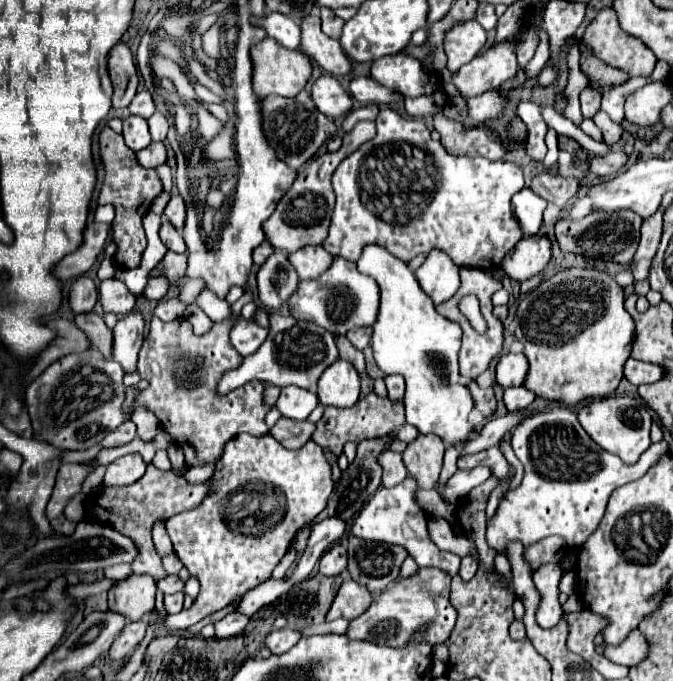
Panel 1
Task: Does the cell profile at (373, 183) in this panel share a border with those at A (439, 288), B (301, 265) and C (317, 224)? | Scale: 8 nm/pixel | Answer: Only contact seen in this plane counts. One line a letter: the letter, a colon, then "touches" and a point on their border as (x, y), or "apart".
A: touches (447, 256)
B: touches (327, 251)
C: touches (333, 173)

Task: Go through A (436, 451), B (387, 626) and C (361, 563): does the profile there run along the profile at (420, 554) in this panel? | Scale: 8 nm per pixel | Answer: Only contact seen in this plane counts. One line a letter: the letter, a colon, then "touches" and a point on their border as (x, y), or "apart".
A: touches (413, 480)
B: touches (436, 567)
C: touches (382, 542)

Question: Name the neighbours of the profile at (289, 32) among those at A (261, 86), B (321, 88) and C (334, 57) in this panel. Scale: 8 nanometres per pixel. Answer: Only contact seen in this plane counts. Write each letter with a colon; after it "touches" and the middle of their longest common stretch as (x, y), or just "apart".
A: touches (281, 44)
B: apart
C: touches (300, 35)

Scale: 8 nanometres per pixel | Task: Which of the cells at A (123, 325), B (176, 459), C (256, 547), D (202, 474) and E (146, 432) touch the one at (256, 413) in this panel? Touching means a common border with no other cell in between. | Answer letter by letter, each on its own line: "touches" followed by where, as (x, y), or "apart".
A: touches (138, 353)
B: touches (183, 453)
C: touches (238, 434)
D: touches (202, 464)
E: touches (153, 413)

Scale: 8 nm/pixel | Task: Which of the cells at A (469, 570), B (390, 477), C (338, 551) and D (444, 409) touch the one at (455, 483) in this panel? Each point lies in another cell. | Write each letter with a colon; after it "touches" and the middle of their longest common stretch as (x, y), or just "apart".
A: apart
B: apart
C: apart
D: apart

